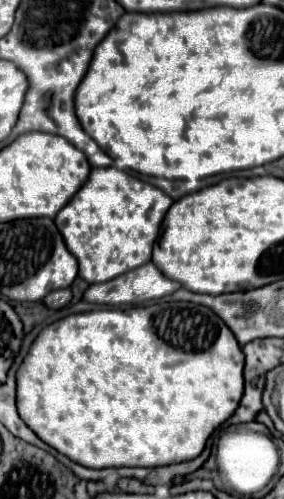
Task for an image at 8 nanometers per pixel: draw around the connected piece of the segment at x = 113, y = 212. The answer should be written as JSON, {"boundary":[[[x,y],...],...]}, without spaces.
{"boundary":[[[112,166],[110,168],[92,168],[88,182],[76,192],[76,196],[70,200],[70,204],[66,204],[66,208],[62,208],[58,212],[54,222],[64,236],[68,250],[78,258],[80,276],[90,284],[98,284],[98,282],[112,280],[114,276],[120,276],[128,270],[134,270],[134,268],[150,262],[152,246],[158,238],[160,224],[162,224],[168,208],[172,206],[172,202],[174,200],[168,194],[164,194],[160,188],[154,188],[148,182],[140,182],[136,176],[130,176],[124,170],[112,168]]]}

